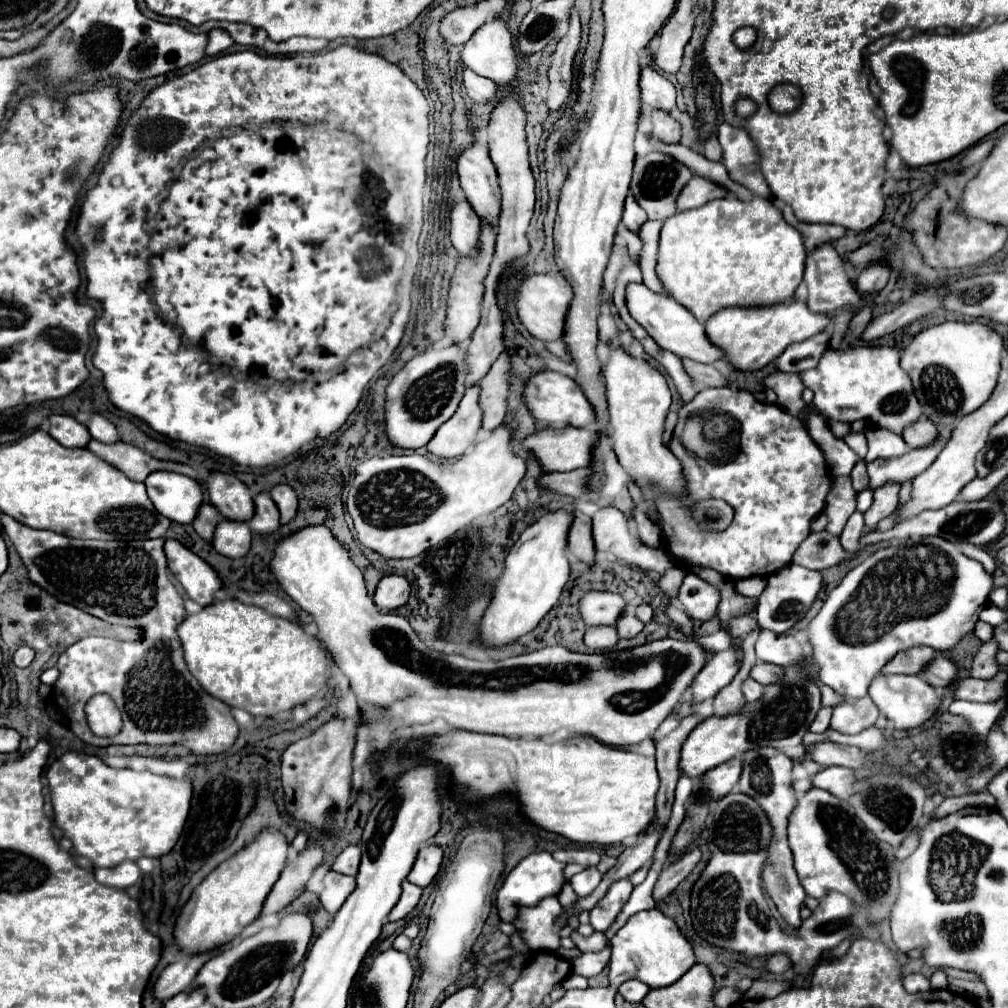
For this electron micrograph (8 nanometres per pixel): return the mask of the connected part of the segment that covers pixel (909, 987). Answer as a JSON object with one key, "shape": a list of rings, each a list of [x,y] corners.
{"shape":[[[908,974],[904,978],[904,990],[908,994],[918,994],[930,990],[930,980],[924,974]]]}

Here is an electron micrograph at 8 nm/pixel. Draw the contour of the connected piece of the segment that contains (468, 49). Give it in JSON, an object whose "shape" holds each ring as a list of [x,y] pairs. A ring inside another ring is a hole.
{"shape":[[[504,20],[484,22],[462,48],[462,62],[476,74],[508,88],[516,78],[516,54]]]}

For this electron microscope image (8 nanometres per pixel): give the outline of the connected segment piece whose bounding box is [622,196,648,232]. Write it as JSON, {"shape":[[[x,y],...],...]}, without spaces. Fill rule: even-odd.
{"shape":[[[628,196],[628,198],[626,198],[624,216],[622,216],[622,222],[626,224],[626,228],[632,230],[632,232],[638,232],[638,228],[640,228],[646,220],[648,220],[648,218],[644,216],[644,210],[636,204],[634,196]]]}

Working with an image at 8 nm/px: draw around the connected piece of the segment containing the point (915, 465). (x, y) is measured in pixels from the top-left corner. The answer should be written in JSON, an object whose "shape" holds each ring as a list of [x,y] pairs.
{"shape":[[[944,428],[938,438],[934,440],[934,444],[930,444],[928,448],[918,448],[918,450],[910,450],[904,456],[898,458],[888,458],[888,460],[874,460],[867,462],[869,486],[872,491],[876,488],[882,488],[886,484],[904,484],[908,480],[914,480],[920,472],[924,472],[940,454],[940,450],[944,448],[948,436],[950,436],[952,428]]]}

